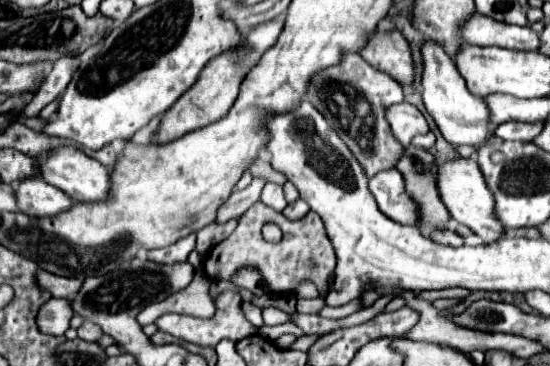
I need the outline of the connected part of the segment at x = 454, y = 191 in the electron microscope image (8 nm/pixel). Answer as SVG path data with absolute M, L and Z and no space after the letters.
M458 158L458 160L442 164L438 168L438 190L452 218L468 226L474 234L478 234L484 240L484 244L492 244L504 236L506 230L494 212L494 194L486 186L474 158Z

